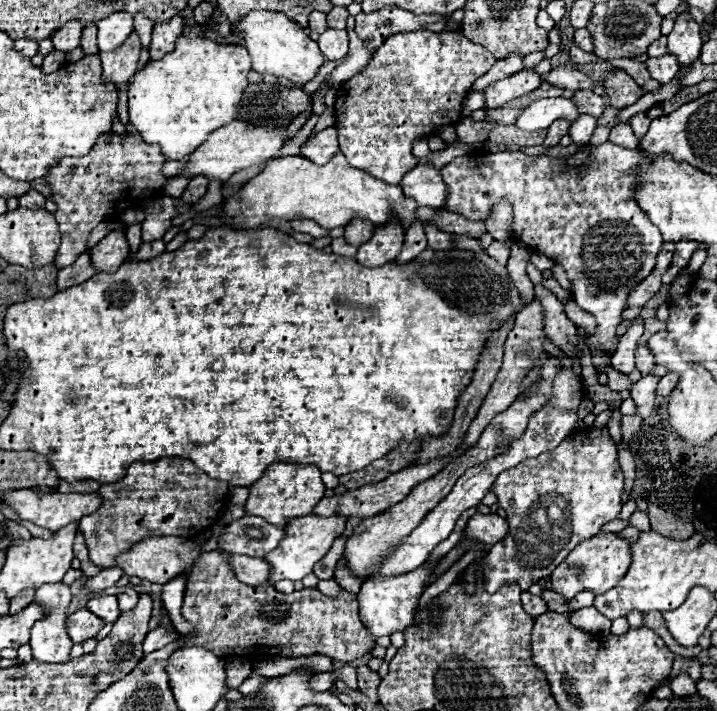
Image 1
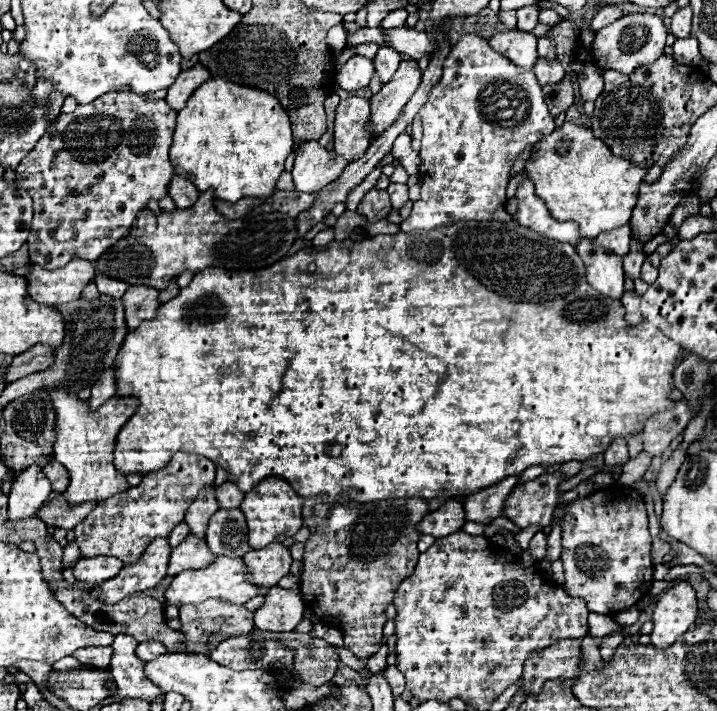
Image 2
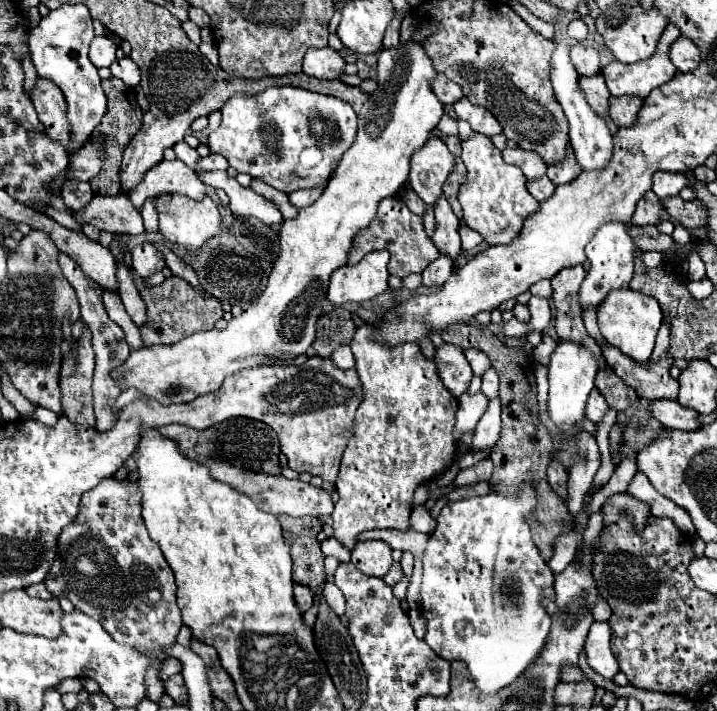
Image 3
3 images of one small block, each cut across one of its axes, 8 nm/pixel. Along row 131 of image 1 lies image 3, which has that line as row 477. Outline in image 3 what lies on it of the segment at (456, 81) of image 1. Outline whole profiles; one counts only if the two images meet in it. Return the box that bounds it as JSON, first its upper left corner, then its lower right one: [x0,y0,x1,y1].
[332,324,458,550]

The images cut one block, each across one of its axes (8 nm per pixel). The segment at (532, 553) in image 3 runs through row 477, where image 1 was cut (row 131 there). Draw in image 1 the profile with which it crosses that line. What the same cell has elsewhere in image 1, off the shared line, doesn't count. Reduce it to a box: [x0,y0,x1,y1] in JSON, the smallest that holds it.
[516,98,578,132]

